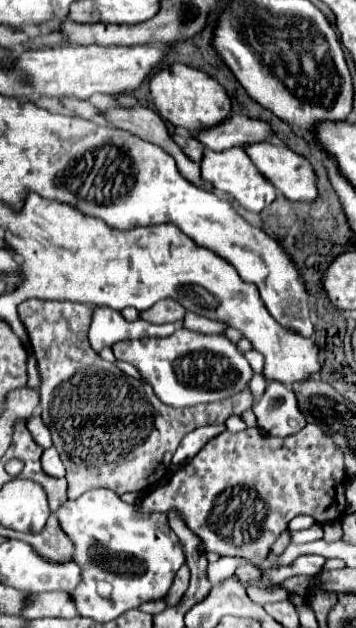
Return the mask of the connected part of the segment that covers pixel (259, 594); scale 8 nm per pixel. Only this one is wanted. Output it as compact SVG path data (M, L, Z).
M249 586L247 588L247 594L249 598L255 602L255 604L267 604L267 602L273 602L273 600L289 600L289 592L281 586L277 588L257 588L257 586Z

